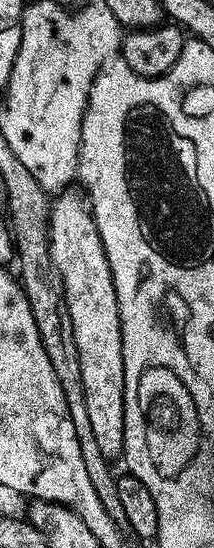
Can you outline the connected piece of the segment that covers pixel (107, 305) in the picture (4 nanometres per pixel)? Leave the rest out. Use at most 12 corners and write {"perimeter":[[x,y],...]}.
{"perimeter":[[90,206],[47,222],[73,321],[93,437],[122,452],[117,293]]}

